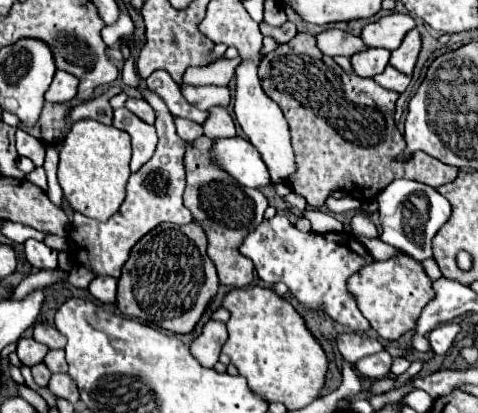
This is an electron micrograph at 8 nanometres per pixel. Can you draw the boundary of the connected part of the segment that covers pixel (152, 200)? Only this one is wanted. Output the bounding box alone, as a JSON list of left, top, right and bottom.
[68,90,192,278]

